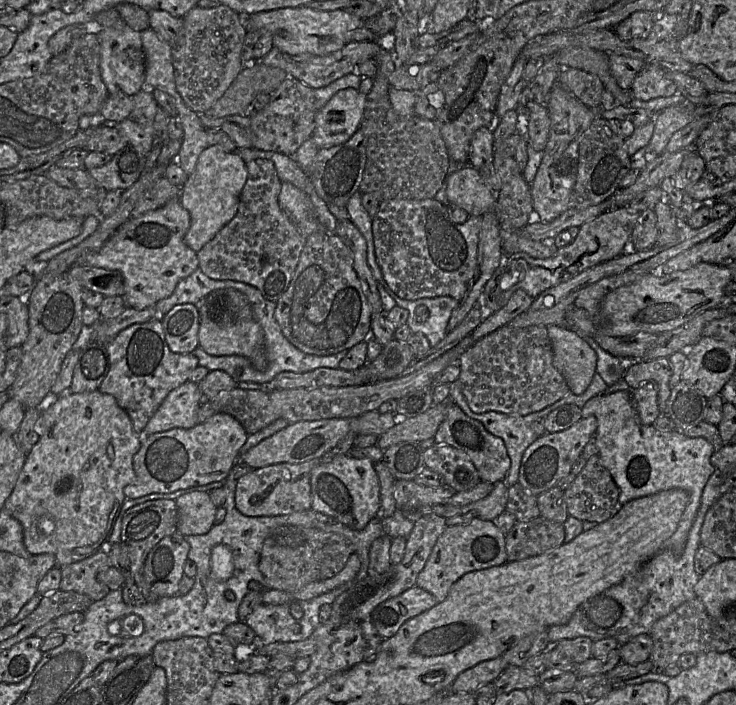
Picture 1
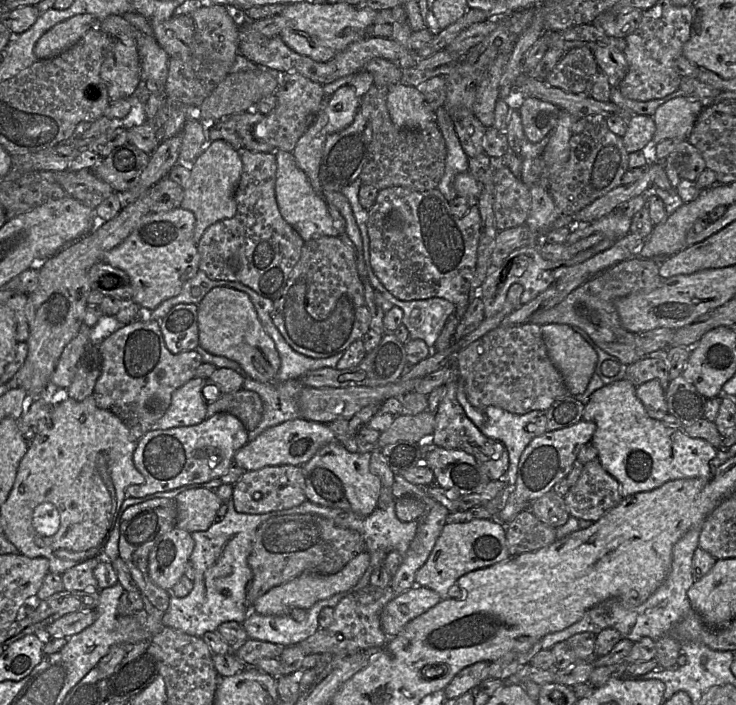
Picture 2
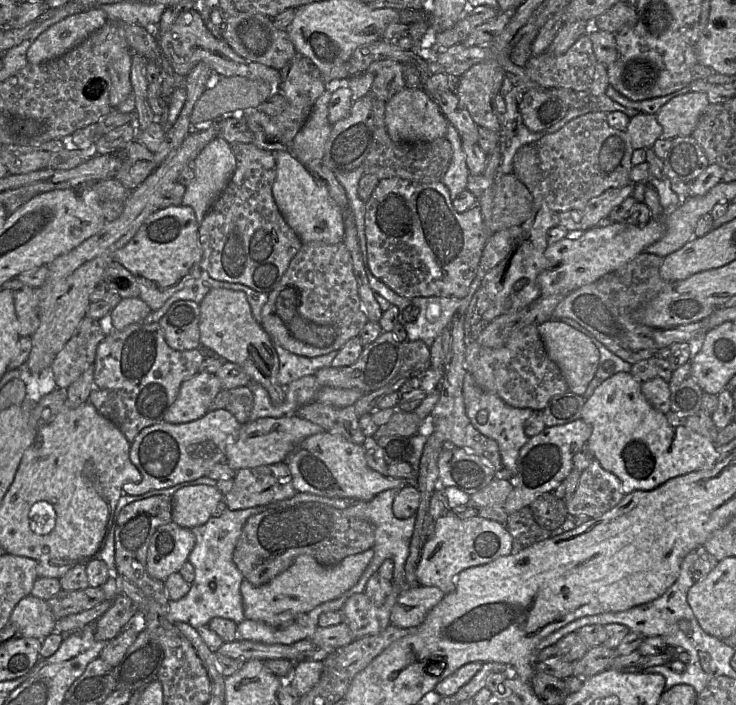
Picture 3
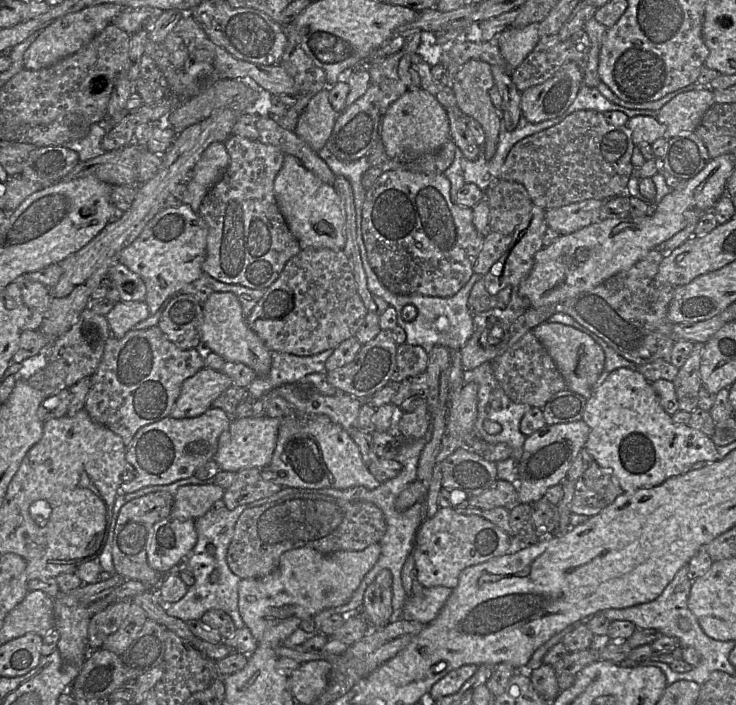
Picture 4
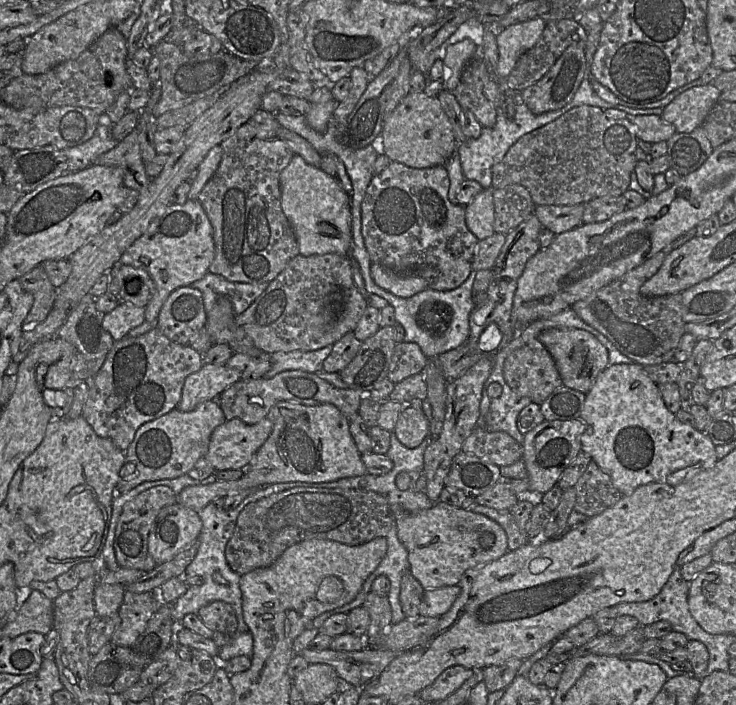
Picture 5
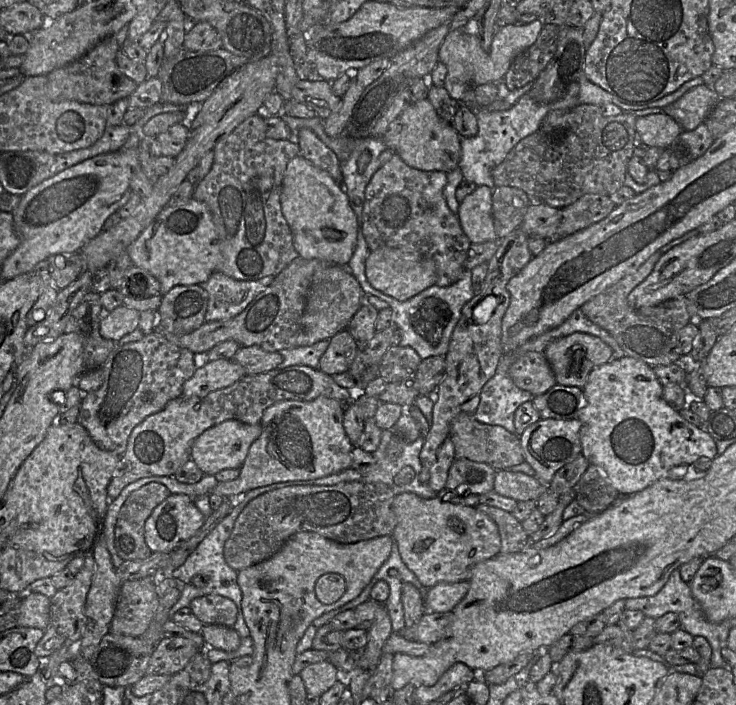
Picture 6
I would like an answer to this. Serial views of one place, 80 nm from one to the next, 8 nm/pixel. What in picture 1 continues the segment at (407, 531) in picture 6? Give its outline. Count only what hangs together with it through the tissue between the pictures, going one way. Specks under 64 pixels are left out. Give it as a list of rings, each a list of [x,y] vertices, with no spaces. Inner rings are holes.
[[[476,517],[466,524],[445,528],[417,577],[416,586],[431,593],[439,603],[446,599],[452,585],[466,573],[499,566],[505,562],[507,562],[505,534],[493,521]]]

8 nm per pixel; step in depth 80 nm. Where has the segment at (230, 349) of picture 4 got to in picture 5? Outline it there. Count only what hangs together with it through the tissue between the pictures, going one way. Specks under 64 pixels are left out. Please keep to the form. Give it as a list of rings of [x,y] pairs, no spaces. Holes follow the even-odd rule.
[[[228,297],[218,298],[206,316],[205,329],[214,344],[227,344],[234,353],[242,353],[251,357],[259,357],[264,353],[256,347],[244,329],[237,325],[236,315]]]

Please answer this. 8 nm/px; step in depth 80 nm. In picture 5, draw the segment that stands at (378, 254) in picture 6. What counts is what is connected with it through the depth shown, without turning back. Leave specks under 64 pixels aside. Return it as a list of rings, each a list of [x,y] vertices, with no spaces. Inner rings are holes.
[[[371,263],[370,274],[377,286],[401,298],[410,298],[428,288],[427,282],[417,275],[398,274],[377,263]]]

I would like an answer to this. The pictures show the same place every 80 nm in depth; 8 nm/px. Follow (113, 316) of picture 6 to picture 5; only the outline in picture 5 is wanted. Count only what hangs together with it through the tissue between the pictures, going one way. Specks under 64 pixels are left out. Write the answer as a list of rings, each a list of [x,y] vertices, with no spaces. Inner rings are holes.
[[[121,302],[104,315],[102,325],[114,341],[119,341],[126,337],[131,329],[145,321],[145,308]]]

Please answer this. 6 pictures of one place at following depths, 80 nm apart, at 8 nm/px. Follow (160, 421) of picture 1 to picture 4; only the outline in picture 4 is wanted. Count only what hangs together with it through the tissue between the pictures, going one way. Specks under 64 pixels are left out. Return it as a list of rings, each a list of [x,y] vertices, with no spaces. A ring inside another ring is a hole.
[[[204,367],[186,379],[169,416],[175,419],[193,418],[203,414],[229,387],[231,379],[223,372]]]

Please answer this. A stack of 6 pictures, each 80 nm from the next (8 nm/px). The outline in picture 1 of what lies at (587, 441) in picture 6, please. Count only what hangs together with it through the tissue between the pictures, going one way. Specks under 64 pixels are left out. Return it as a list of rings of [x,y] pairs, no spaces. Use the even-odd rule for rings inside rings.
[[[633,391],[603,393],[589,399],[582,408],[582,418],[594,415],[598,426],[594,435],[601,464],[617,484],[621,505],[630,500],[649,496],[663,490],[682,489],[689,494],[689,502],[675,533],[665,542],[664,549],[676,555],[684,551],[689,531],[700,507],[706,483],[714,472],[711,457],[715,450],[703,437],[688,437],[683,431],[661,431],[644,425],[633,405]]]

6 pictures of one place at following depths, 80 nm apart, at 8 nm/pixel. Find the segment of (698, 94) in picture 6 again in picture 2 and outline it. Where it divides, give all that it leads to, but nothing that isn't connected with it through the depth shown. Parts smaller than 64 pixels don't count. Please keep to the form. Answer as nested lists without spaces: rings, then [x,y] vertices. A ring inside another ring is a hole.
[[[686,96],[673,98],[659,106],[653,115],[656,131],[652,145],[670,138],[687,139],[703,109],[699,101]]]

